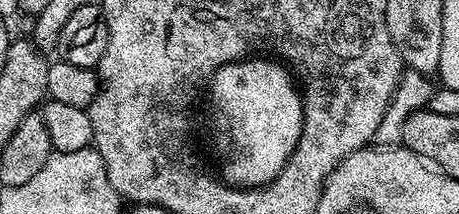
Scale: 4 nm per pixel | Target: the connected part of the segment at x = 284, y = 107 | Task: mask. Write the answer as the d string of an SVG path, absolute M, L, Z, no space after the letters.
M273 58L238 60L235 64L225 64L211 77L207 84L208 92L213 124L221 131L221 140L225 143L224 179L242 188L260 188L262 184L271 183L291 158L303 126L301 92L295 87L290 71Z

